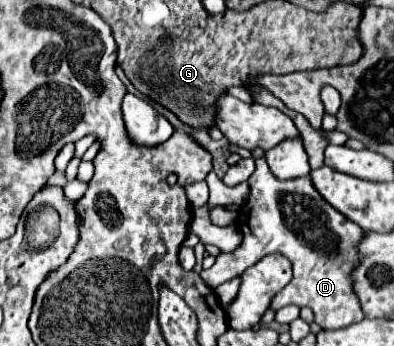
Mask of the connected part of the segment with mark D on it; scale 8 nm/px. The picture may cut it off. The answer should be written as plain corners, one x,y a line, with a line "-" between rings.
265,158
255,160
255,172
249,178
249,188
251,188
251,194
249,194
247,204
239,210
239,224
237,224
243,232
243,242
233,252
219,254
217,262
209,270
201,272
201,278
205,280
205,284
215,288
215,286
231,280
233,276
241,276
241,272
245,272
245,268
253,266
263,256
283,254
293,264
293,278
273,298
273,302
271,302
273,310
279,310
287,304
297,304
299,308
309,306
315,312
317,324
325,330
335,330
335,328
343,328
343,326
361,322
365,318
365,314
363,314
363,310
359,306
359,298
353,290
353,270
359,264
359,242
363,240
365,230
361,226
355,226
355,222
351,222
343,214
339,214
331,204
327,204
327,200
315,190
309,176
287,180
287,182
277,180
271,174

